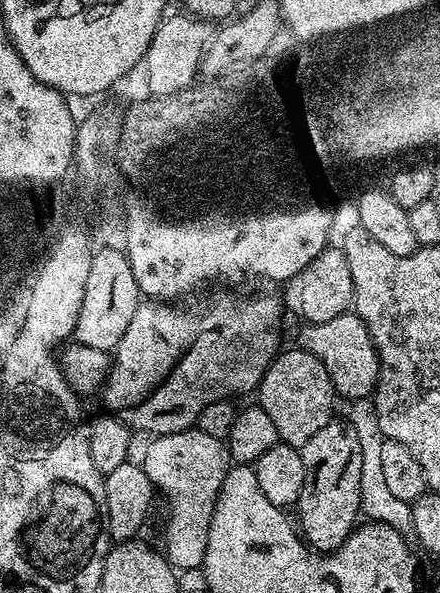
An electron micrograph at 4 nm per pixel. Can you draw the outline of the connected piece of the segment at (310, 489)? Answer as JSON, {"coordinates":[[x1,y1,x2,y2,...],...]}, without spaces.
{"coordinates":[[332,420,321,432,309,436,301,453,307,479,297,503,297,526,311,549,330,552,350,536,361,518,361,450,357,435,347,420]]}

